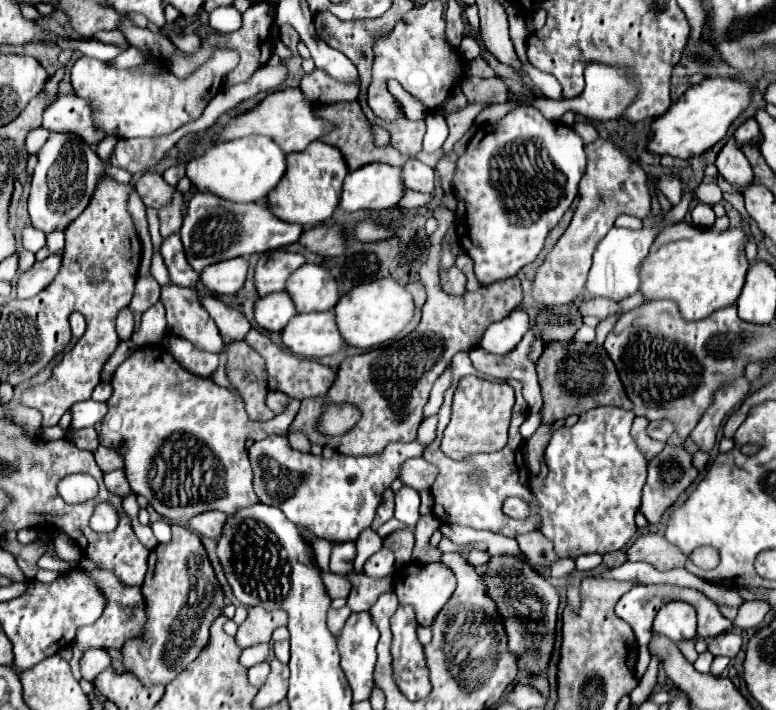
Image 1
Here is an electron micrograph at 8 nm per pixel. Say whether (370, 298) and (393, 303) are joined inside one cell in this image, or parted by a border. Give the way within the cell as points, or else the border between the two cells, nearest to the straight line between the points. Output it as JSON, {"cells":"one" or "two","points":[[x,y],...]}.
{"cells":"one","points":[[381,302]]}

